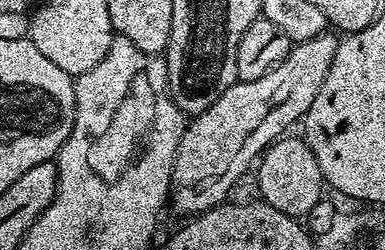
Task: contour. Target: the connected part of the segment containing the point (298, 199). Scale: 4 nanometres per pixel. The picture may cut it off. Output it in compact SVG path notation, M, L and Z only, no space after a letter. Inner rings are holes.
M287 134L269 144L265 152L262 153L256 164L256 172L258 168L258 192L257 195L268 206L276 206L276 210L280 210L280 214L288 214L295 218L304 218L308 214L308 210L312 210L312 206L316 206L316 202L324 199L324 181L322 171L320 170L320 162L316 162L316 154L312 154L309 144L305 139L294 137L294 134Z

